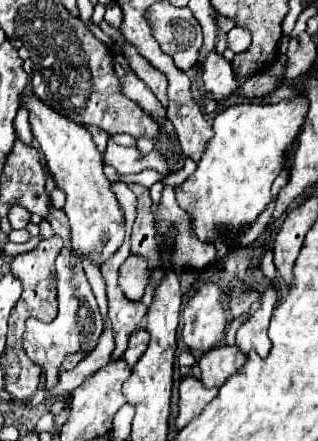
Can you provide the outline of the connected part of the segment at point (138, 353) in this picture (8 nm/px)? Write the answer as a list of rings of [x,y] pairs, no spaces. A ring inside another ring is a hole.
[[[138,329],[130,335],[130,341],[128,341],[128,349],[124,353],[124,359],[128,359],[128,365],[134,367],[136,361],[142,357],[142,353],[146,351],[148,347],[148,331],[146,329]]]

